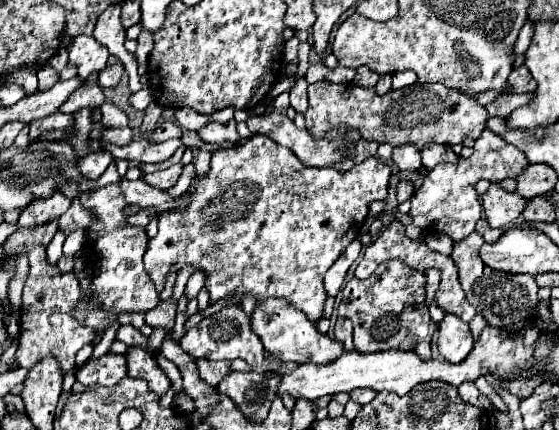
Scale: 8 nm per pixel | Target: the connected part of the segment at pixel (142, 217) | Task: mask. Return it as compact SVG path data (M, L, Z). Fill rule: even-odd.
M144 208L142 212L136 212L136 214L128 216L128 222L130 222L130 226L132 226L132 224L138 224L138 226L146 228L148 222L150 222L154 216L158 216L158 210L156 210L156 208Z

